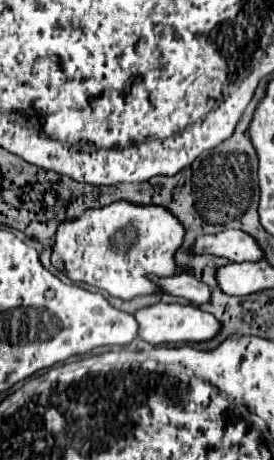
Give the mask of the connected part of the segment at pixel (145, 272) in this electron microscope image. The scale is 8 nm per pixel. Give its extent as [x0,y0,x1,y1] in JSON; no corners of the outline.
[51,201,191,299]

